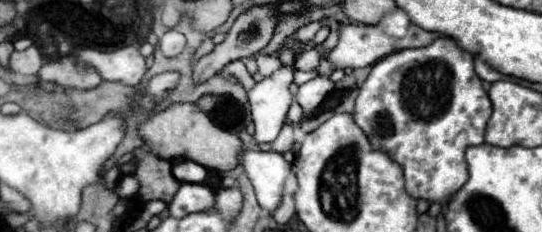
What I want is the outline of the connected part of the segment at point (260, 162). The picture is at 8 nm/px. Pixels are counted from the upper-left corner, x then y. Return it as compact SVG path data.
M245 152L241 162L255 188L259 206L267 214L273 214L281 206L291 164L279 152Z

